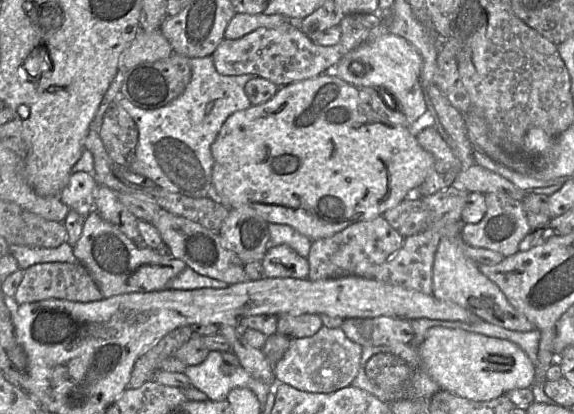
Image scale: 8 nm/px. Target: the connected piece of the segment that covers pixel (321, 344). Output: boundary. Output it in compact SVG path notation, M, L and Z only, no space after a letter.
M323 326L310 337L291 338L287 351L273 367L276 383L285 383L305 392L332 393L351 385L359 369L361 353L362 346L350 340L341 328Z

